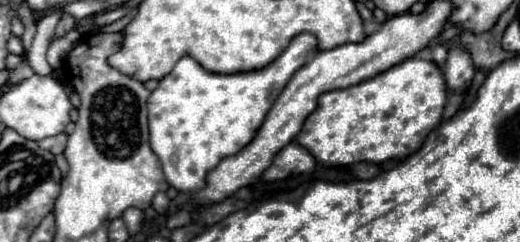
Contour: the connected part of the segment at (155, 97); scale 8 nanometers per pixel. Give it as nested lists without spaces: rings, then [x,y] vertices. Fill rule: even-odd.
[[[301,33],[271,65],[237,75],[209,73],[191,57],[179,59],[173,71],[159,81],[159,87],[147,101],[149,141],[153,153],[161,161],[167,183],[181,193],[203,189],[209,171],[253,141],[279,93],[285,89],[293,73],[313,55],[315,43],[317,41],[311,33]]]

